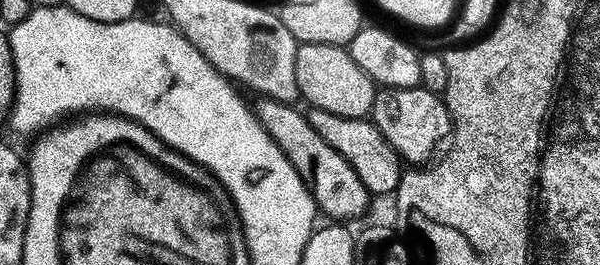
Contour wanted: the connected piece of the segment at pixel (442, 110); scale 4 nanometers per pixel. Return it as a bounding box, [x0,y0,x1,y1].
[369,87,452,167]

